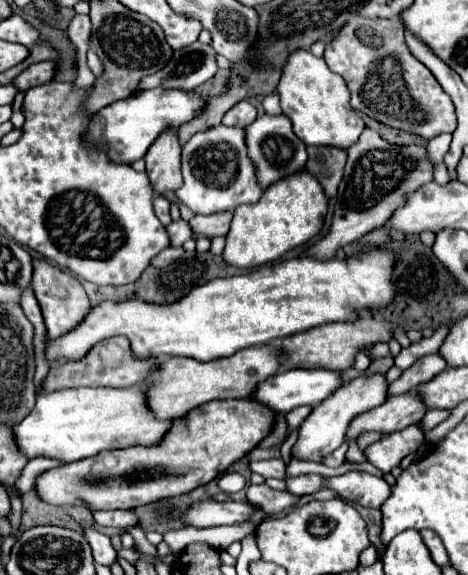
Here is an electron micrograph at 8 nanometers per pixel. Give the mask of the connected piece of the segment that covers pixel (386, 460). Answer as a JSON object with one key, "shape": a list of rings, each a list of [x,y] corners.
{"shape":[[[413,424],[401,432],[385,434],[379,442],[367,446],[363,450],[363,454],[365,454],[367,462],[371,462],[381,472],[391,472],[395,466],[399,466],[399,462],[407,454],[417,452],[423,446],[425,446],[425,436],[421,432],[421,428],[417,424]]]}

